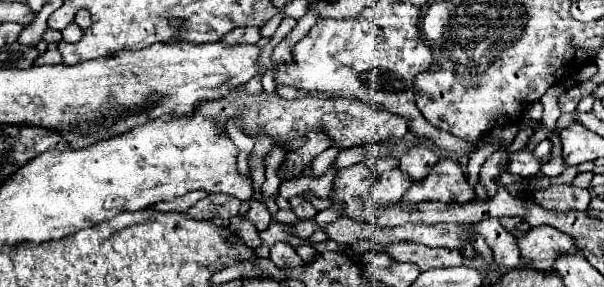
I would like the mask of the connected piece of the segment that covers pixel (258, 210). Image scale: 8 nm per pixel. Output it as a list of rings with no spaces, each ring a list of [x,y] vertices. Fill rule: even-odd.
[[[249,199],[247,203],[249,203],[249,213],[245,217],[257,227],[257,231],[265,231],[271,223],[271,213],[269,213],[267,205],[257,199]]]

